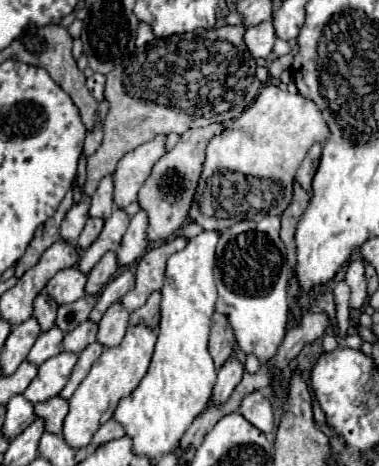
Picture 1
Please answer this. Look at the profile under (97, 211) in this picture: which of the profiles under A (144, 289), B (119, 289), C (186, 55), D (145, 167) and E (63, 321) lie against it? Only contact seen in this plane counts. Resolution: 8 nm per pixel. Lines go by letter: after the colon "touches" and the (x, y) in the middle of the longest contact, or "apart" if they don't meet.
A: apart
B: apart
C: touches (99, 183)
D: touches (112, 191)
E: apart

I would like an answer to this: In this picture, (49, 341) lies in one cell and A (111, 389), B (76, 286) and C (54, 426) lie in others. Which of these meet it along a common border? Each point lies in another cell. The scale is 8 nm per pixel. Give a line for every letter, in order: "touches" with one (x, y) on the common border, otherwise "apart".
A: apart
B: apart
C: apart

